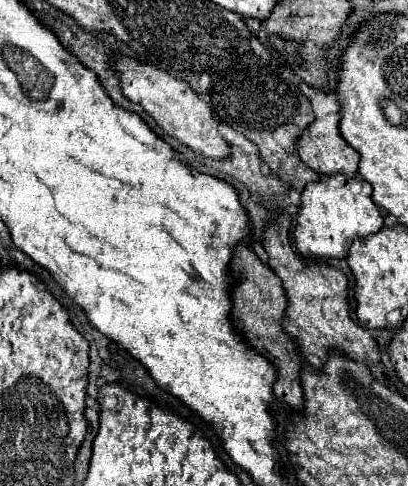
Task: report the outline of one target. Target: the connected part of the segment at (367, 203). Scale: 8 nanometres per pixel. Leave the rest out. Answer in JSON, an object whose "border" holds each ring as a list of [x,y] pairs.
{"border":[[[330,175],[322,181],[310,183],[302,191],[302,205],[296,223],[296,249],[306,259],[344,259],[354,239],[376,233],[384,225],[384,217],[370,199],[372,187],[360,175]]]}

